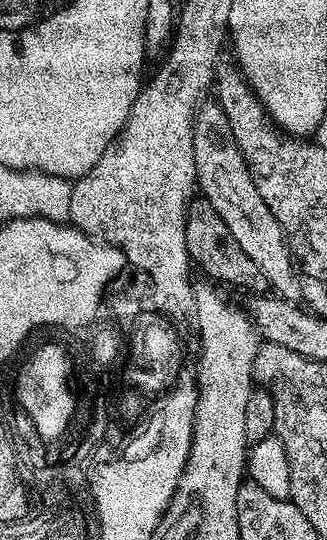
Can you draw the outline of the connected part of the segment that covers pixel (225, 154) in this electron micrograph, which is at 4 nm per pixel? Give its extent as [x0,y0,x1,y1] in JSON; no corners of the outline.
[193,100,303,303]

